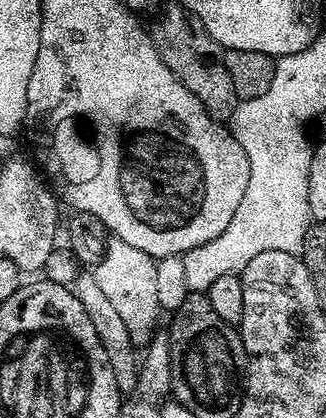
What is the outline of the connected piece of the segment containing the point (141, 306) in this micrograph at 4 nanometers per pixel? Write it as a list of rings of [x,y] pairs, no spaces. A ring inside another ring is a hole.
[[[117,239],[107,240],[106,243],[106,296],[116,306],[116,312],[124,318],[128,331],[135,346],[142,347],[142,344],[151,340],[155,332],[154,324],[158,321],[160,310],[156,299],[156,267],[157,260],[149,257],[144,251],[131,247]]]

